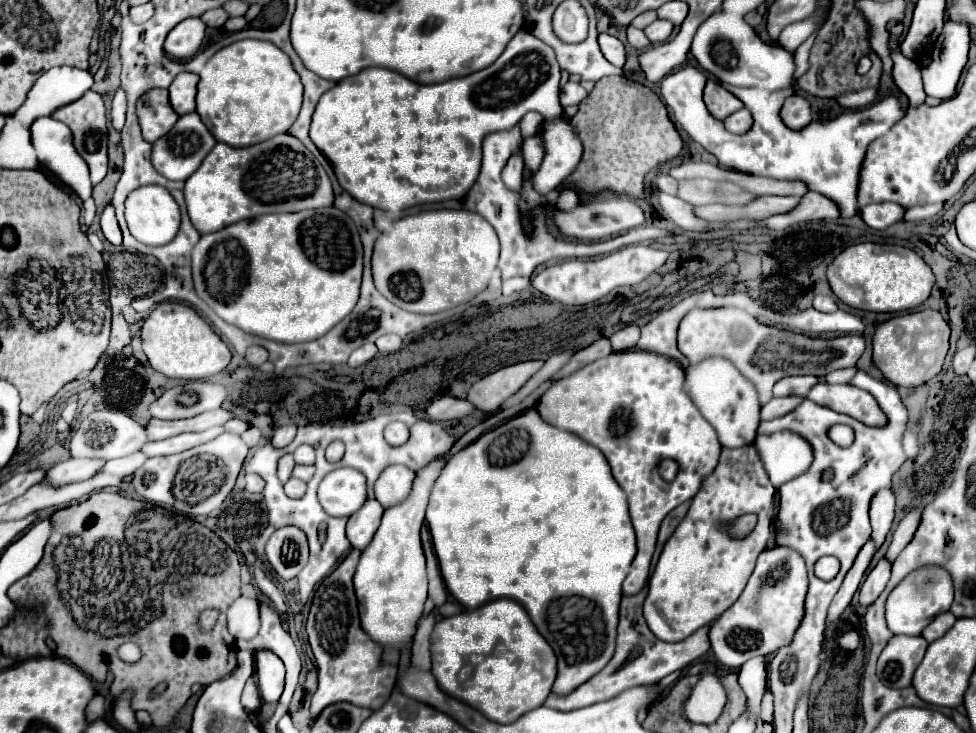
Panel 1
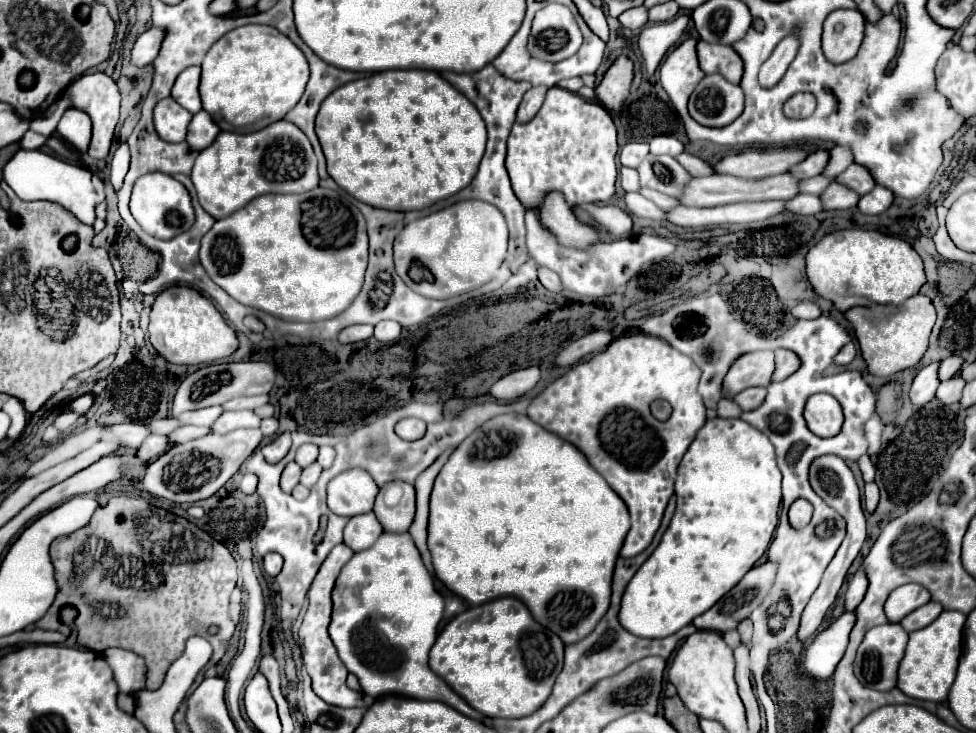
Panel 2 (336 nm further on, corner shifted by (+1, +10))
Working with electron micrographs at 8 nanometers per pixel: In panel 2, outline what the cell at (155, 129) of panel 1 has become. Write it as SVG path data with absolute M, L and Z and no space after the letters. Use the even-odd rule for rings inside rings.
M164 98L154 108L154 126L162 140L166 142L184 142L188 122L192 114L176 104L172 98Z

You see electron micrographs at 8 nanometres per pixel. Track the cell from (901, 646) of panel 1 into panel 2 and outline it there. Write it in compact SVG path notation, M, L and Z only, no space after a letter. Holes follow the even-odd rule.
M882 624L868 630L854 660L856 678L872 690L892 690L896 686L896 670L904 656L906 644L908 644L908 632L900 624Z

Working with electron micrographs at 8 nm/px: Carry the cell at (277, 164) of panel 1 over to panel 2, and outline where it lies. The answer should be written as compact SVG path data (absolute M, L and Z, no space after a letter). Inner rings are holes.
M278 120L252 134L220 132L218 138L198 154L192 182L202 208L216 220L230 216L262 194L296 194L318 186L316 156L306 134L288 120Z

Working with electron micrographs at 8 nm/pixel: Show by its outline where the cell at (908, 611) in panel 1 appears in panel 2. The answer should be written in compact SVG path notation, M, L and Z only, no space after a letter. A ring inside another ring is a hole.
M904 584L896 590L886 600L886 616L890 622L900 622L904 616L908 616L912 610L918 606L924 606L930 600L930 594L924 586L920 584Z

